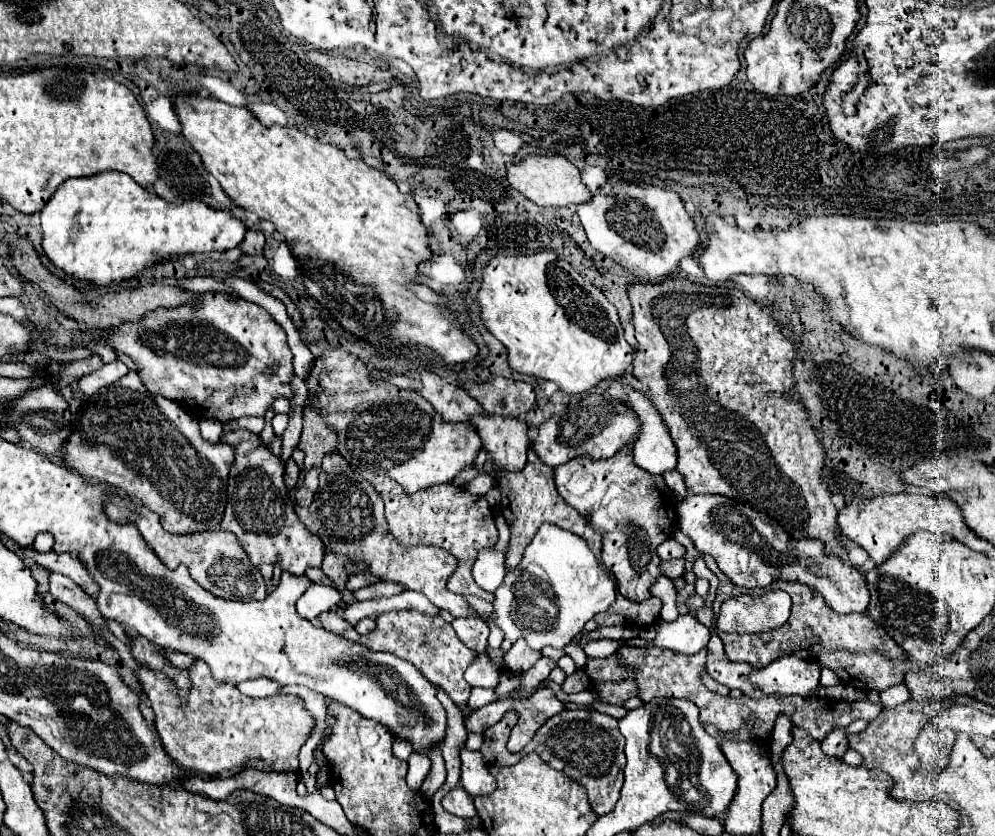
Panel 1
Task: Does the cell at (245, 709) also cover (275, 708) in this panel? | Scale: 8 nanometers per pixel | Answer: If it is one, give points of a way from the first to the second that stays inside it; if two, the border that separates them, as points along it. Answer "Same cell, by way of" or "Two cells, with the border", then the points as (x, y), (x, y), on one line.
Same cell, by way of (260, 708)

